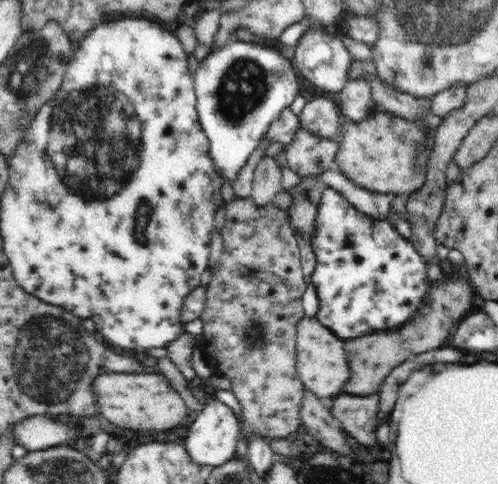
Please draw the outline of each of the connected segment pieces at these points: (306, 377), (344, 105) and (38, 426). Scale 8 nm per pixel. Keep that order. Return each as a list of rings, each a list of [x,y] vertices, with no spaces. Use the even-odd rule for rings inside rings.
[[[305,316],[297,324],[296,346],[296,370],[305,390],[314,393],[318,398],[327,402],[343,394],[344,385],[351,375],[343,339],[336,337],[317,317]]]
[[[350,79],[343,90],[334,96],[334,100],[338,100],[338,108],[343,120],[359,122],[376,111],[372,89],[364,79]]]
[[[31,416],[14,428],[14,438],[20,446],[28,450],[43,451],[50,446],[64,445],[68,440],[76,440],[76,432],[76,428],[54,422],[48,416]]]

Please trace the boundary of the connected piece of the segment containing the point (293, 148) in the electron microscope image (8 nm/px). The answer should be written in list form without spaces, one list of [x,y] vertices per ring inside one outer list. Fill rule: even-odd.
[[[301,128],[294,137],[294,140],[285,147],[287,166],[296,174],[300,174],[300,176],[316,175],[319,172],[333,168],[338,147],[339,144],[336,136],[324,139],[321,136],[314,136],[310,130]]]

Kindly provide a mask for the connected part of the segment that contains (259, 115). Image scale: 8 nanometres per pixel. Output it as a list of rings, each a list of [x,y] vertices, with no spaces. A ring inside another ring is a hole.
[[[230,40],[220,49],[211,48],[193,73],[196,111],[208,137],[210,159],[222,180],[235,182],[248,158],[270,126],[301,92],[294,64],[274,48],[255,42]]]

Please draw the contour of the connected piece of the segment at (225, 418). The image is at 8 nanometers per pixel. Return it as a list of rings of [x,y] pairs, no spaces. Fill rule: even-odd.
[[[212,395],[202,402],[204,406],[198,412],[196,420],[187,430],[184,442],[187,454],[199,466],[216,466],[228,463],[236,455],[236,440],[240,436],[240,422],[232,408]]]

